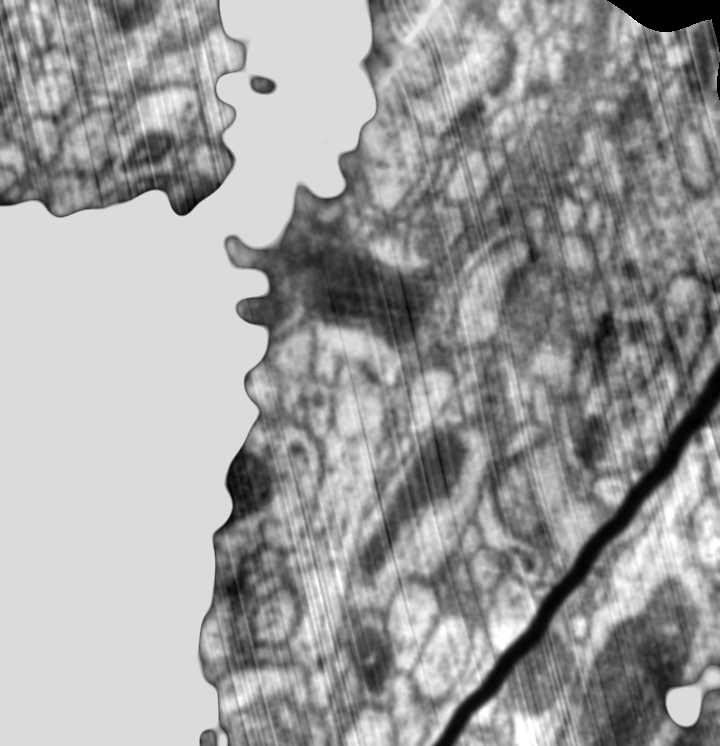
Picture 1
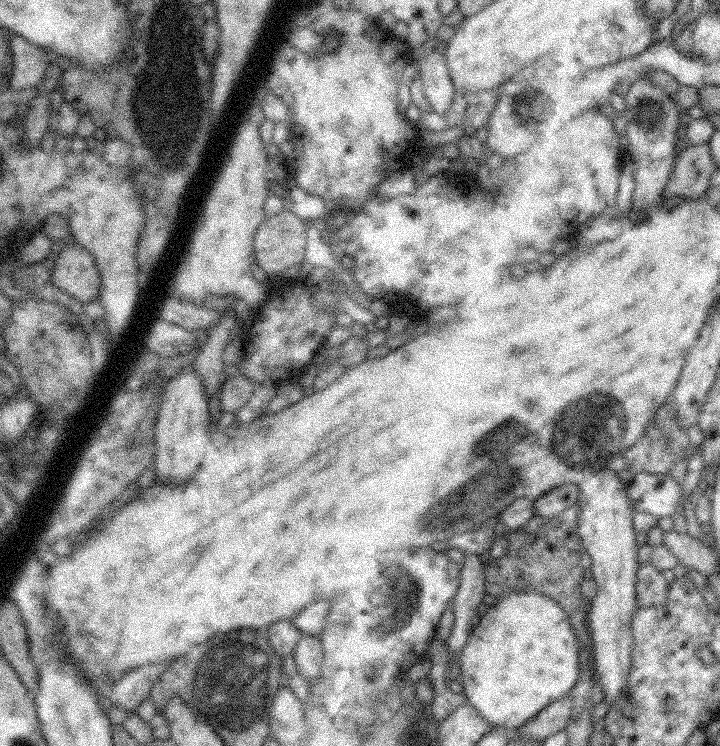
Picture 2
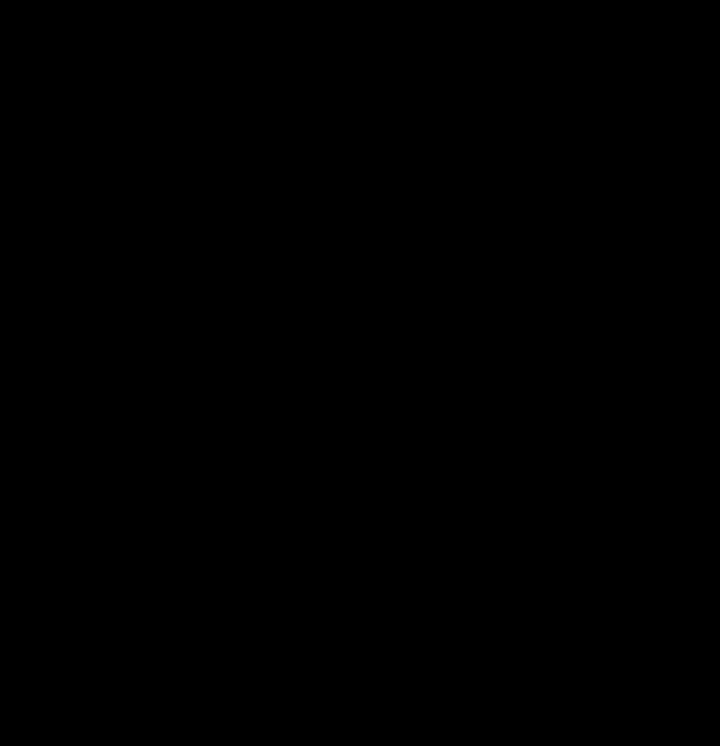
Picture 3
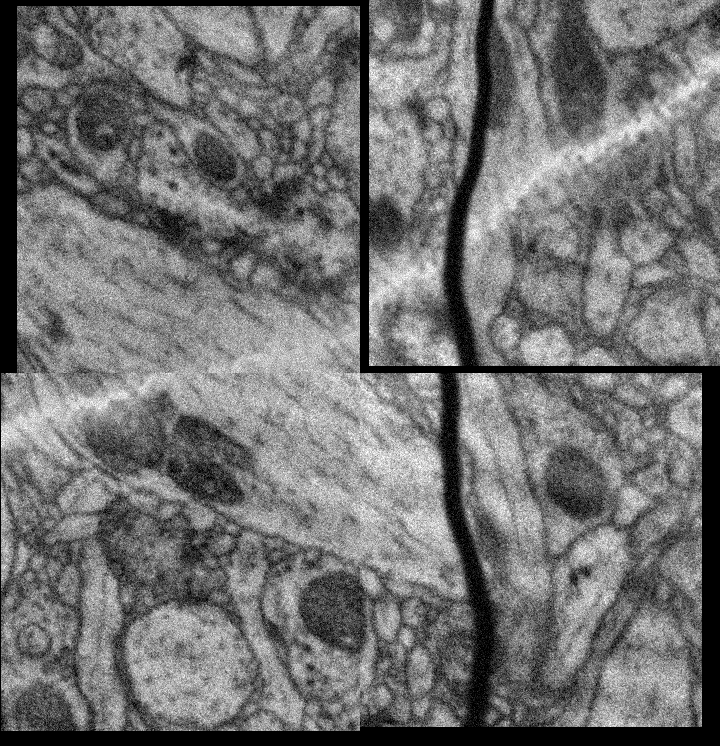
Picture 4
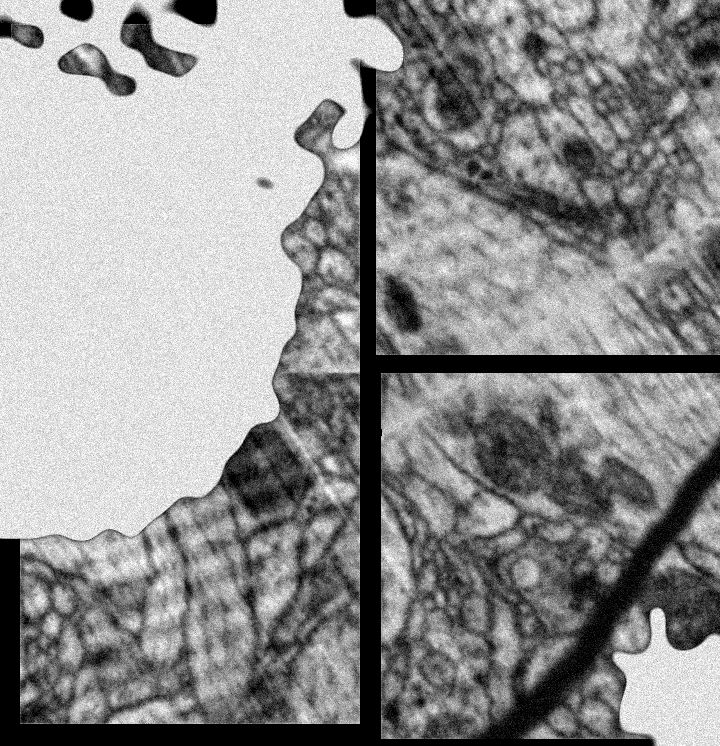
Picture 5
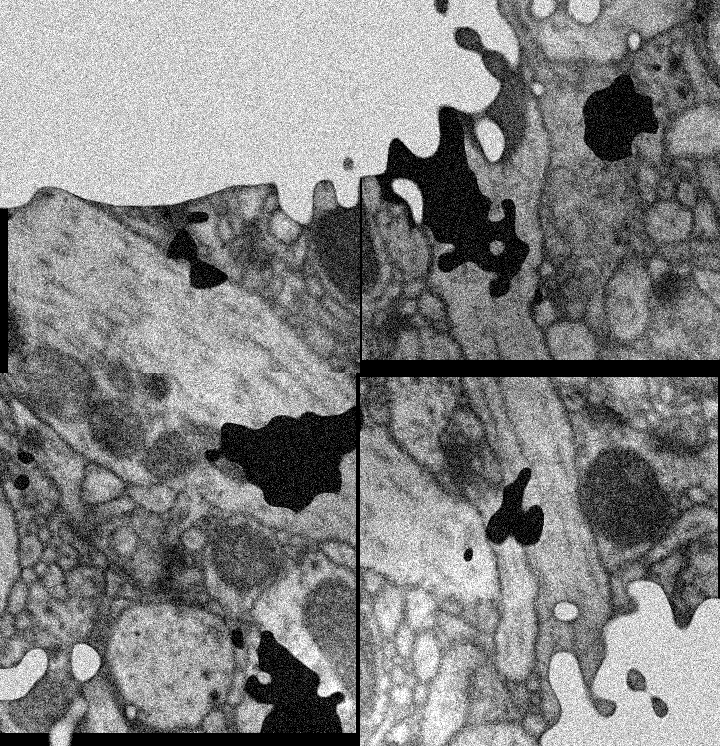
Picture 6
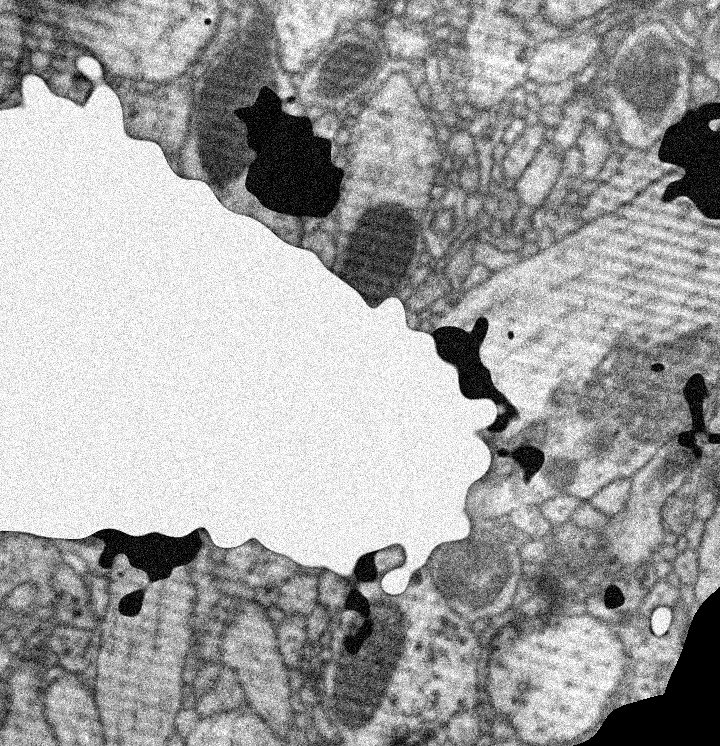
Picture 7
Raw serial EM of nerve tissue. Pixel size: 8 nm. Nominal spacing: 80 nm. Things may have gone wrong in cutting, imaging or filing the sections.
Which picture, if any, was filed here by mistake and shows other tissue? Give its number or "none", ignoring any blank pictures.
1

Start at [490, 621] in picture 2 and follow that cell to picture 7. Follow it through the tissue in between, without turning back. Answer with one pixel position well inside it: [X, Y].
[556, 677]

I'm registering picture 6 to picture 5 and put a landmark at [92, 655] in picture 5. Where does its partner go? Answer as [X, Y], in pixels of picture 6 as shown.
[446, 679]

